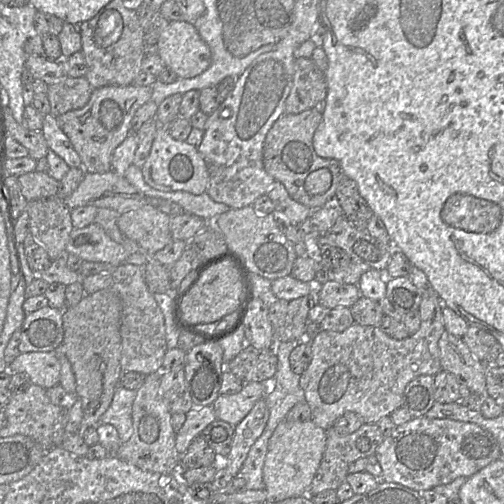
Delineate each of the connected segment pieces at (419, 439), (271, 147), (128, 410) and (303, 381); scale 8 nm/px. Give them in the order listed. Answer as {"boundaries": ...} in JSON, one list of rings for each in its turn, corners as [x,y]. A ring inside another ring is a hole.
{"boundaries":[[[[414,417],[395,427],[375,451],[382,468],[381,479],[417,492],[448,484],[458,477],[470,477],[493,461],[500,459],[501,448],[496,437],[471,422],[452,419]]],[[[314,107],[297,114],[282,114],[272,125],[268,131],[263,145],[263,164],[266,172],[271,175],[277,182],[283,184],[289,195],[300,204],[310,209],[318,209],[324,205],[334,203],[334,196],[340,182],[340,175],[343,174],[339,162],[332,158],[322,158],[315,152],[313,146],[314,133],[322,120],[322,107]],[[321,168],[327,168],[332,174],[332,182],[330,188],[317,195],[309,194],[305,189],[305,180],[308,175]]],[[[118,385],[109,408],[100,418],[100,423],[111,424],[116,428],[120,445],[132,435],[132,405],[135,397],[135,390]]],[[[438,295],[422,296],[419,311],[421,325],[417,332],[404,339],[394,339],[380,327],[353,325],[341,332],[320,331],[311,342],[312,359],[308,368],[300,375],[300,387],[305,394],[312,418],[320,428],[327,430],[347,412],[356,413],[363,424],[376,424],[382,417],[402,407],[402,398],[408,383],[420,375],[435,376],[442,370],[439,339],[446,330],[443,322],[443,303]]]]}

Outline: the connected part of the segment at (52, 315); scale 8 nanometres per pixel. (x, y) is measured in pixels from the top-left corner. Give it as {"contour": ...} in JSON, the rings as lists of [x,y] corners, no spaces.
{"contour":[[[46,306],[25,315],[18,349],[20,353],[50,352],[63,341],[63,310]]]}

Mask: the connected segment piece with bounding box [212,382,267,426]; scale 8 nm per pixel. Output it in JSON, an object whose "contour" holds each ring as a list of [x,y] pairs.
{"contour":[[[261,382],[244,383],[241,391],[231,395],[219,395],[212,404],[216,418],[236,426],[240,423],[254,407],[255,403],[266,396],[266,384]]]}

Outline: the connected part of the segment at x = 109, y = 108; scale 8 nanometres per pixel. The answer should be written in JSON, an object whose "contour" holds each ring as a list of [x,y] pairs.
{"contour":[[[107,85],[94,88],[87,104],[68,111],[57,118],[61,130],[68,137],[79,155],[82,167],[88,173],[112,170],[112,154],[115,148],[130,134],[131,119],[135,112],[152,97],[152,86]]]}

